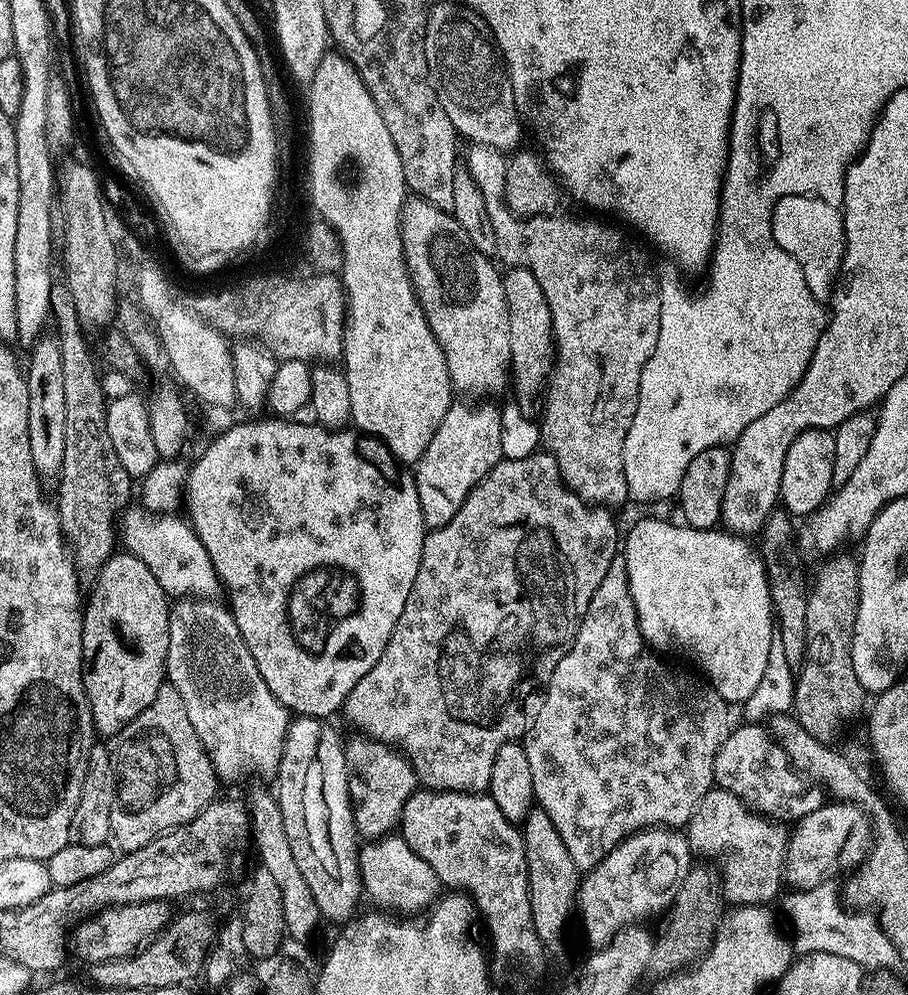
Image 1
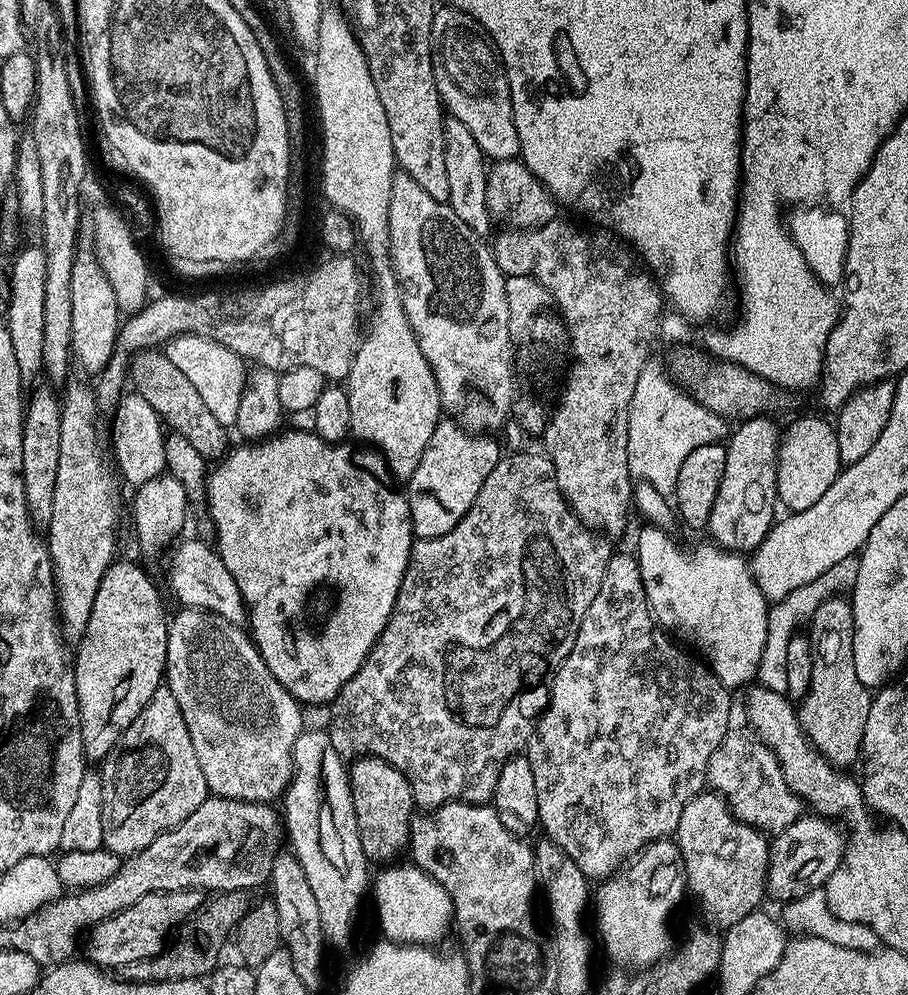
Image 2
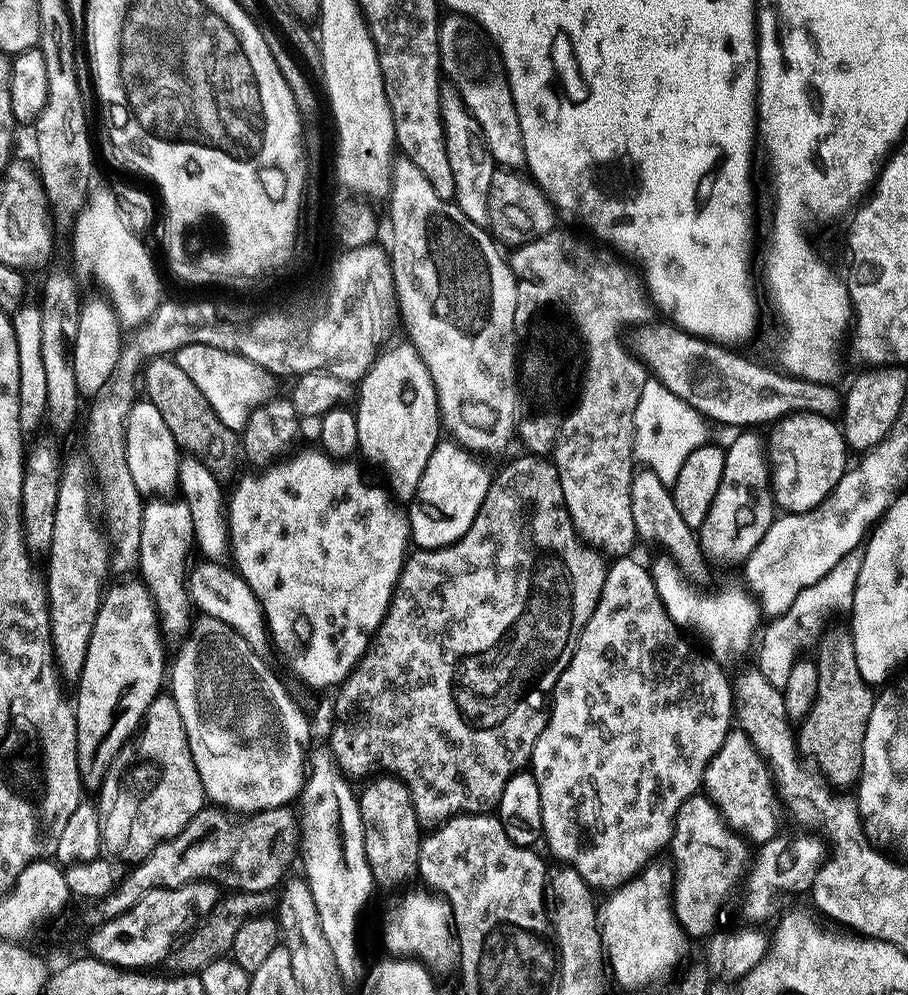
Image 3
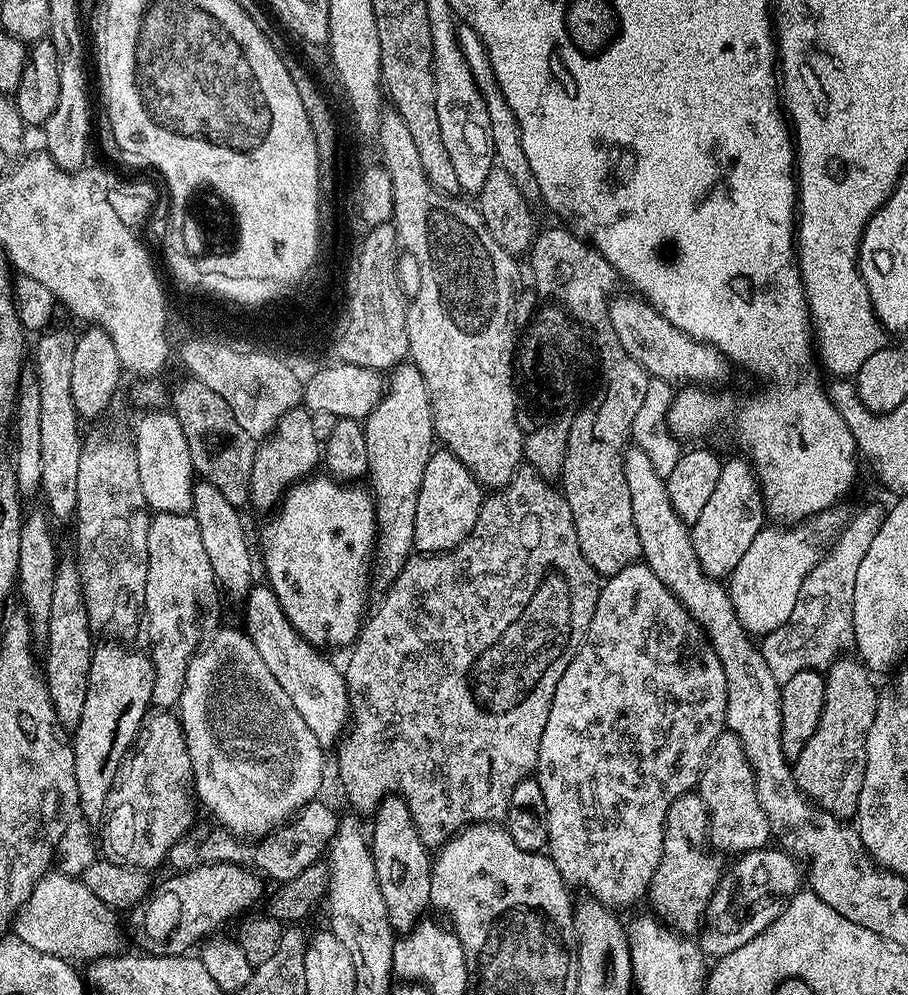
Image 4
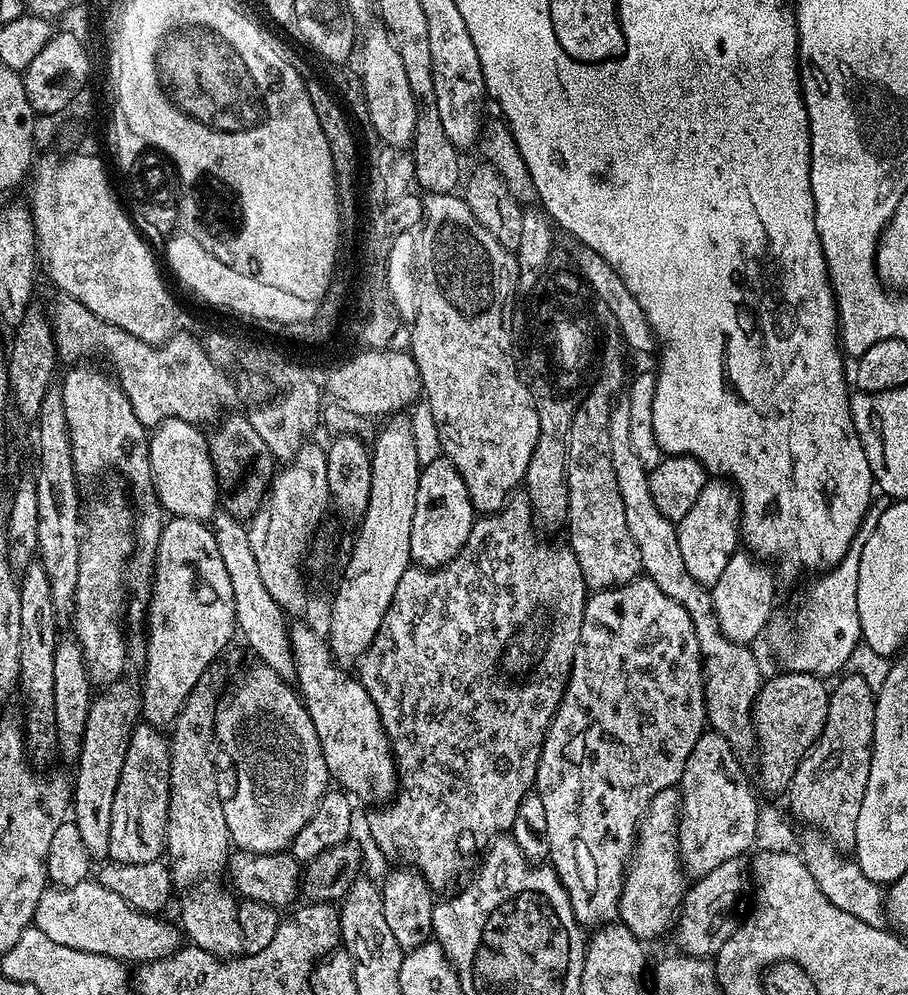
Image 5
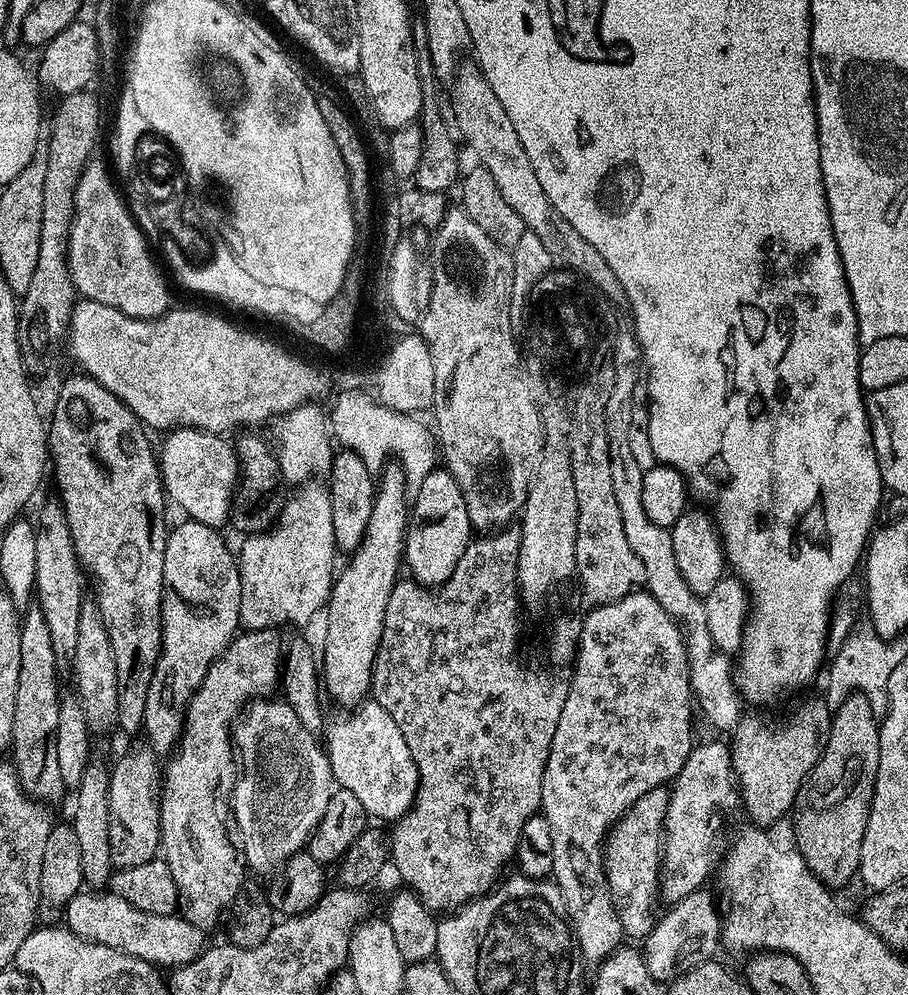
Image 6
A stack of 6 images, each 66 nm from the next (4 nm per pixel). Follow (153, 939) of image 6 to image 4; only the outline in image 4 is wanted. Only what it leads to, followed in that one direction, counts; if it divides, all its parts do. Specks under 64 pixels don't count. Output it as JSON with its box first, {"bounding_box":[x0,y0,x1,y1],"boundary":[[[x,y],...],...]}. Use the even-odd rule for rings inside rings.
{"bounding_box":[14,870,120,962],"boundary":[[[49,870],[37,880],[30,898],[20,909],[14,921],[15,939],[34,946],[34,950],[42,950],[42,954],[57,956],[69,962],[84,960],[95,962],[109,956],[115,956],[120,948],[120,924],[116,921],[117,913],[107,908],[84,884],[83,879],[68,876],[59,870]]]}

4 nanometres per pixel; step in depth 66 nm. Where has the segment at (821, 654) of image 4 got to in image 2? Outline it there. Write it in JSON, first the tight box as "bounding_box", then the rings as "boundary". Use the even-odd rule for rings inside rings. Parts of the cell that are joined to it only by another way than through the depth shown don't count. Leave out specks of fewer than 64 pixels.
{"bounding_box":[757,556,859,678],"boundary":[[[847,556],[841,562],[835,563],[829,570],[826,570],[826,573],[820,574],[814,582],[808,582],[804,586],[797,588],[797,590],[792,590],[785,599],[779,600],[769,607],[766,644],[763,647],[762,662],[757,672],[758,678],[764,672],[768,672],[768,676],[783,676],[785,674],[786,650],[789,649],[789,642],[796,634],[796,626],[803,623],[805,625],[816,613],[821,602],[834,595],[841,595],[851,591],[853,585],[857,582],[859,565],[859,557]]]}

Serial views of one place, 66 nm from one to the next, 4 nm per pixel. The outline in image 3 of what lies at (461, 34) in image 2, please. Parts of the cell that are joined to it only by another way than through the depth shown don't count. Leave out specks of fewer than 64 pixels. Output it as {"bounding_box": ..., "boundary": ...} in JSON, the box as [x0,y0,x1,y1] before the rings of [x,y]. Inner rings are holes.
{"bounding_box":[439,13,525,171],"boundary":[[[447,13],[439,28],[440,62],[443,73],[451,76],[464,105],[467,106],[476,123],[480,125],[482,137],[490,154],[499,167],[519,171],[525,169],[525,147],[522,146],[521,122],[517,107],[510,93],[508,76],[495,44],[475,20],[456,13]]]}

